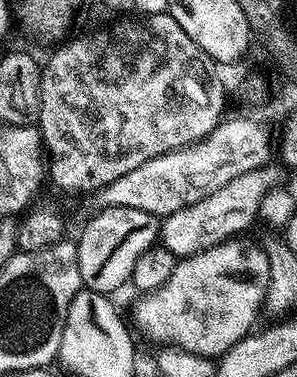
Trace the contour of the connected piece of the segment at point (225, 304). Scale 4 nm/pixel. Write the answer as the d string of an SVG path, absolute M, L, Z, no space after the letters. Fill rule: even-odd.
M244 239L223 241L212 249L179 258L174 267L174 275L170 275L170 279L166 279L162 287L135 298L137 301L132 309L132 317L136 320L137 327L150 340L157 341L157 346L190 351L209 359L223 357L242 338L249 336L253 332L252 324L255 323L256 316L261 316L262 313L270 267L267 255L259 244L247 245L240 240Z

